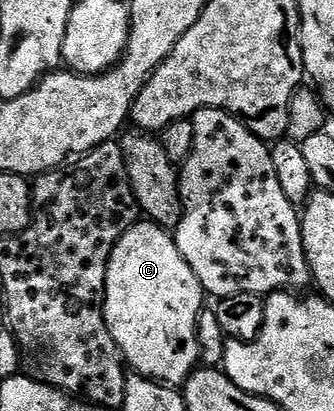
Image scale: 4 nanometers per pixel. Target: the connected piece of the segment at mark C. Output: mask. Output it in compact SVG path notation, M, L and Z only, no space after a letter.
M138 221L119 237L107 265L105 320L111 337L115 337L115 345L119 345L121 356L136 374L146 375L156 383L181 385L198 370L197 359L202 358L199 324L203 319L201 306L205 302L207 296L199 285L199 277L195 277L191 265L183 261L176 238L166 228L158 223Z

